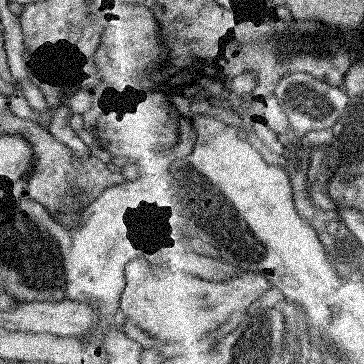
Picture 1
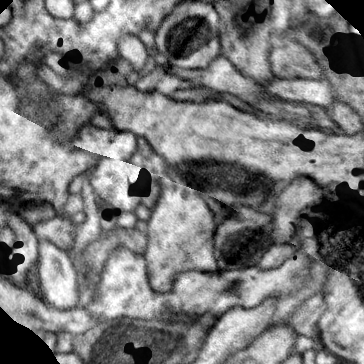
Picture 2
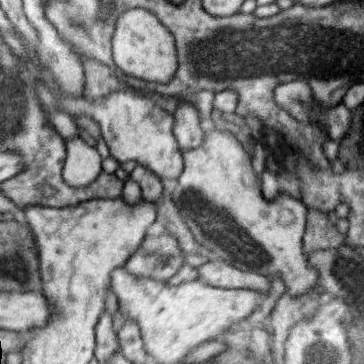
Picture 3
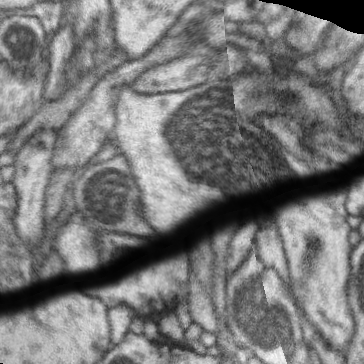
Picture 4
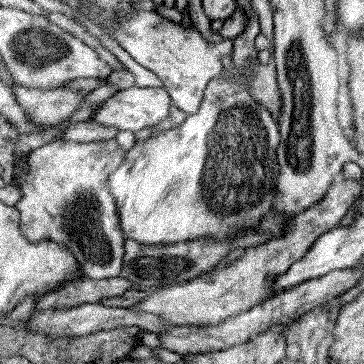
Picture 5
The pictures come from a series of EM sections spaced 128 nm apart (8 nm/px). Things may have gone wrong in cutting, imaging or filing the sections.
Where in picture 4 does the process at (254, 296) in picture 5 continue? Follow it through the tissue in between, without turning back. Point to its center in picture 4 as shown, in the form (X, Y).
(82, 136)

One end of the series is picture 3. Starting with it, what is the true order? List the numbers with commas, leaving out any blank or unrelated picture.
3, 1, 2, 5, 4

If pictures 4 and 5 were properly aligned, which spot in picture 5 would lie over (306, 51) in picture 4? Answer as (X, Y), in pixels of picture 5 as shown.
(346, 107)

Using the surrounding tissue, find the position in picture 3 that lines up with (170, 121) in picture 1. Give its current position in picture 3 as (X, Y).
(171, 132)

